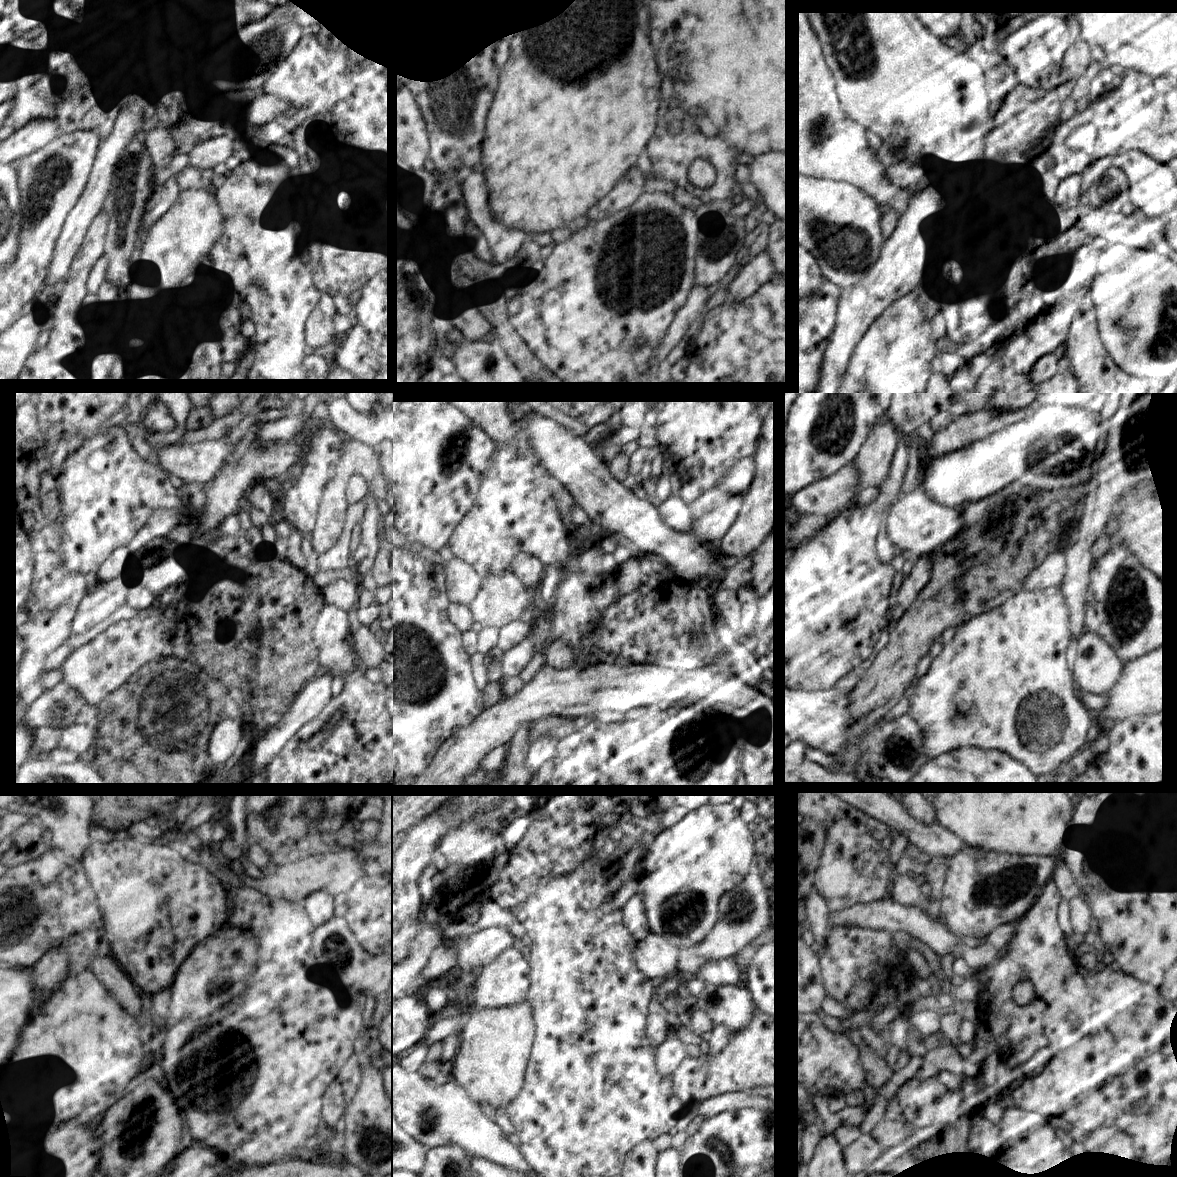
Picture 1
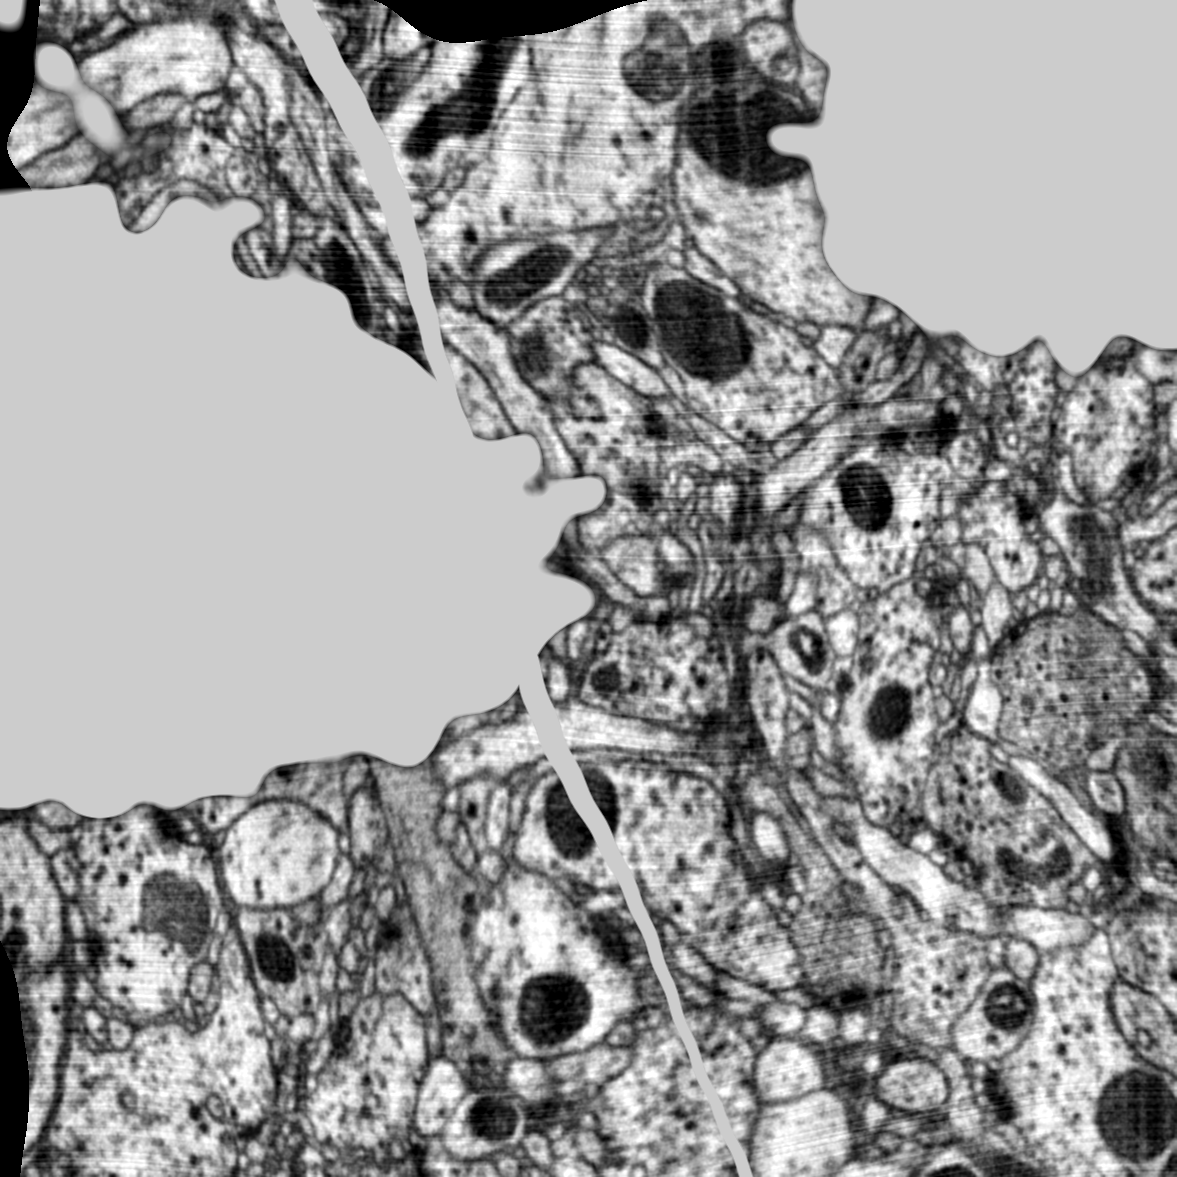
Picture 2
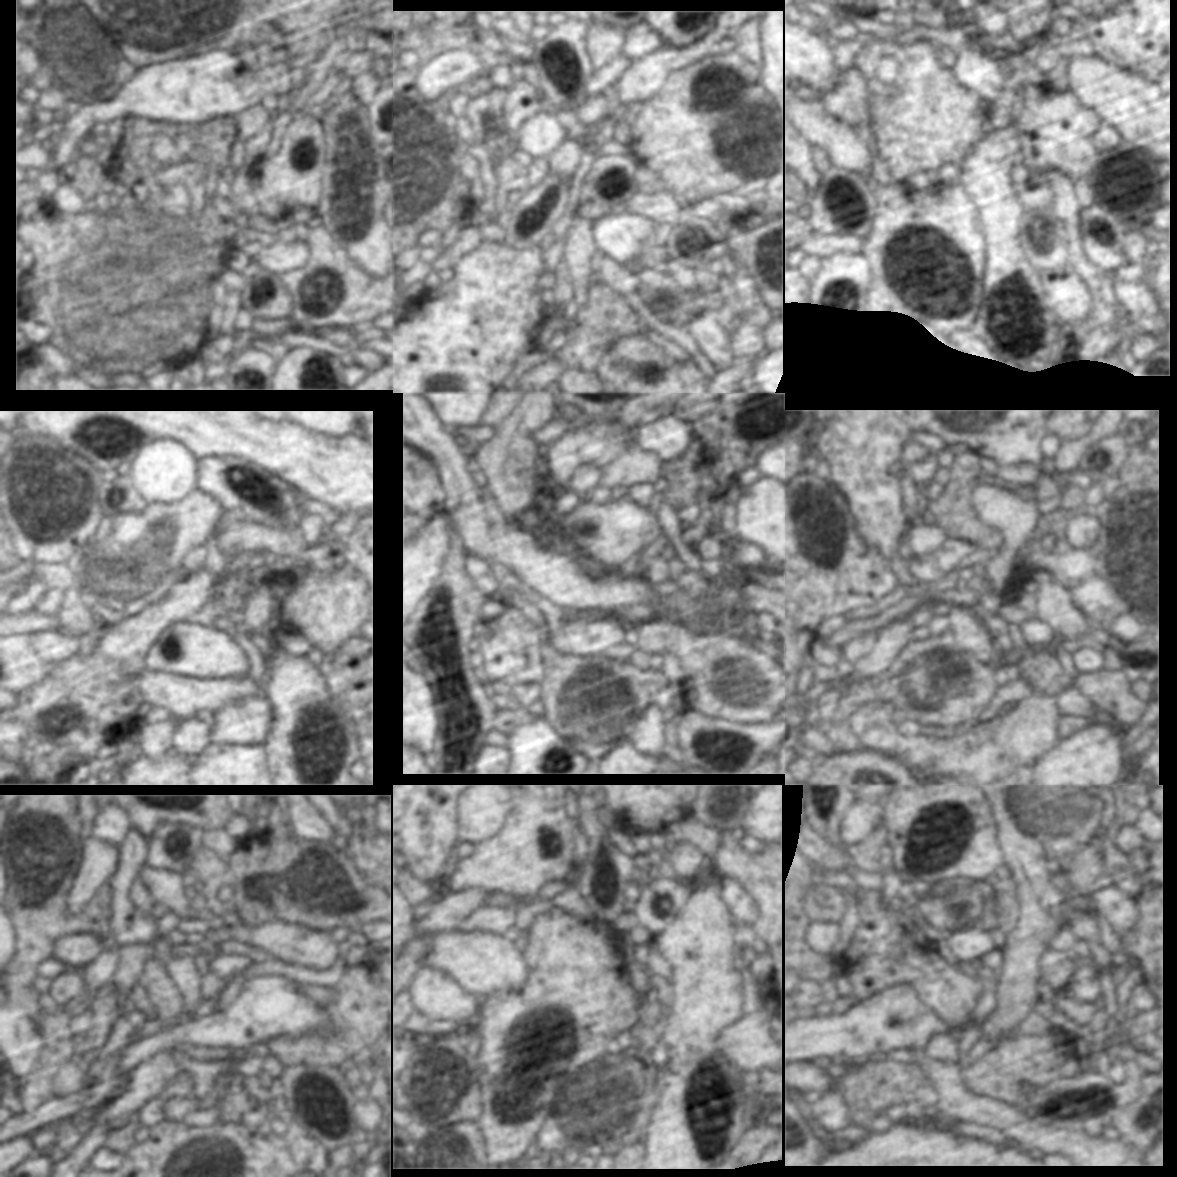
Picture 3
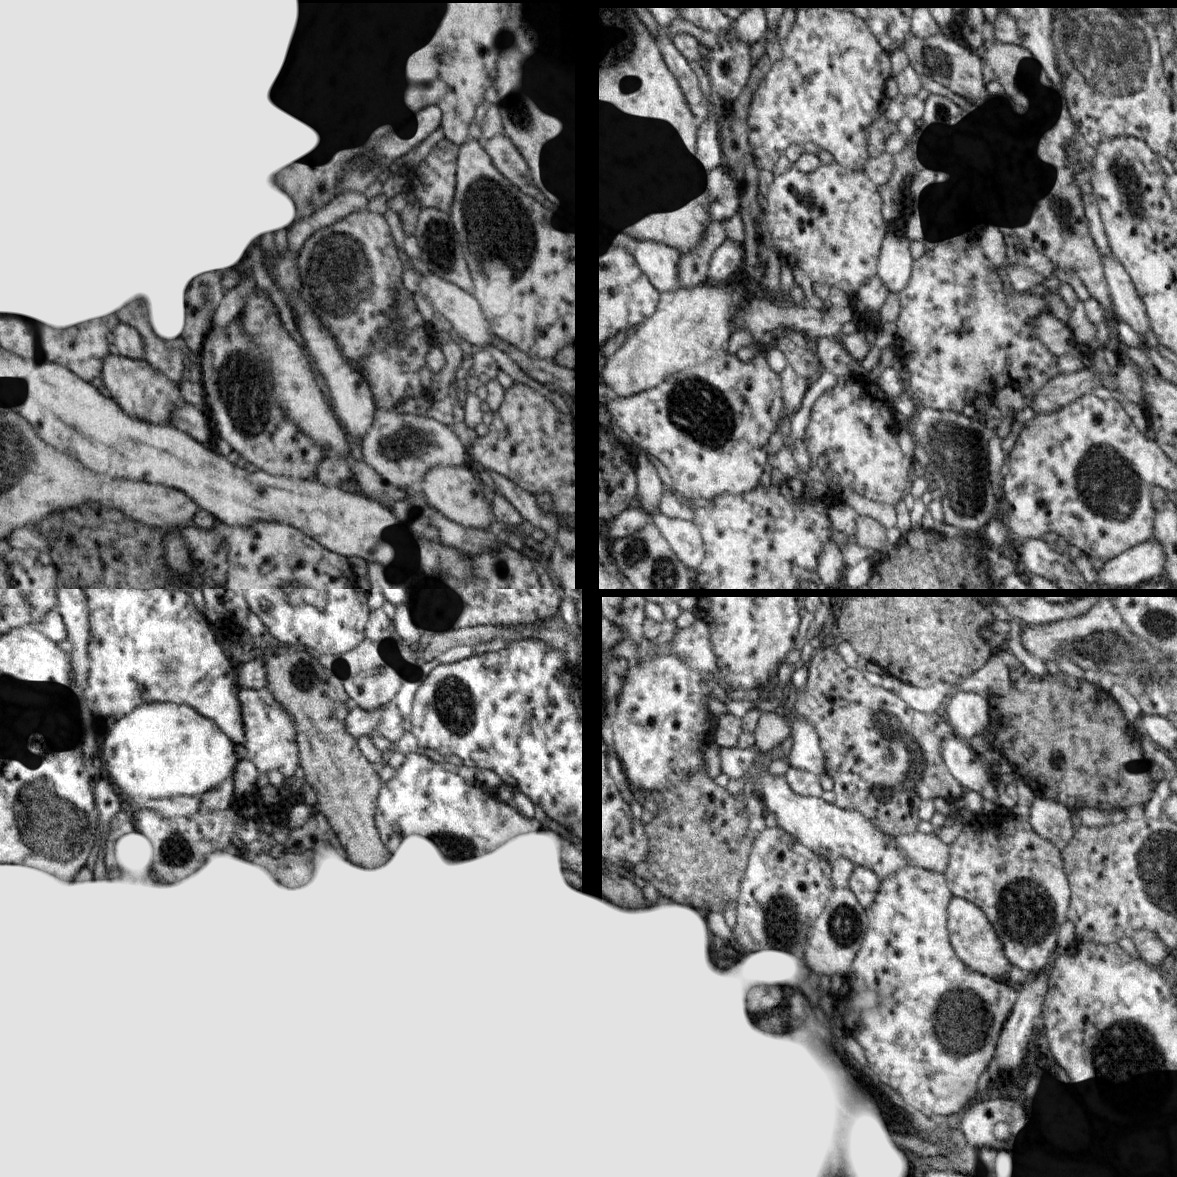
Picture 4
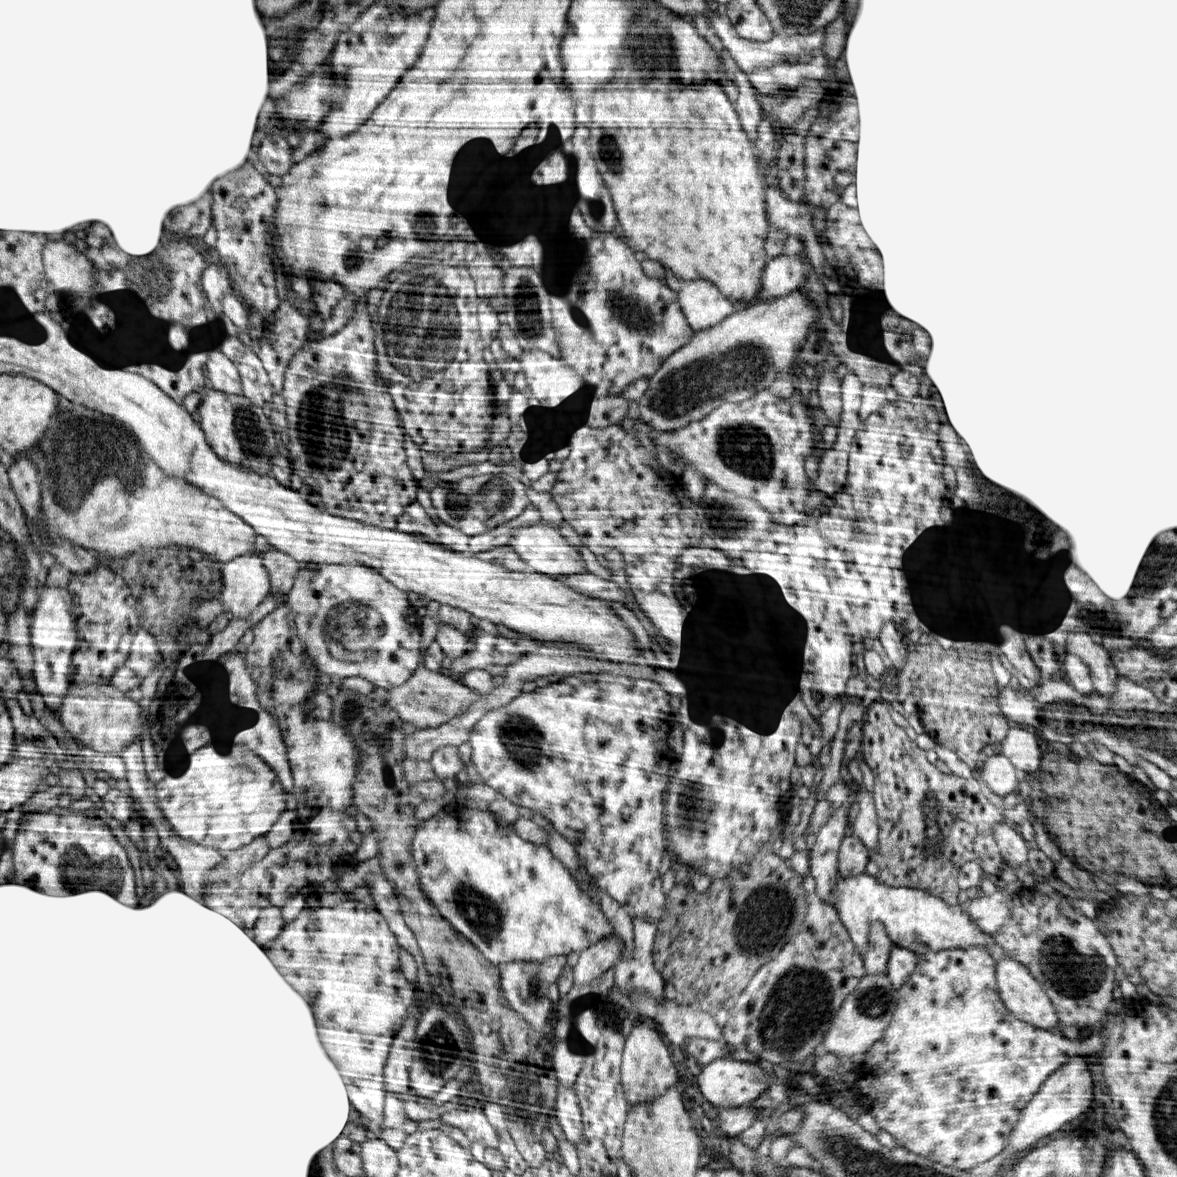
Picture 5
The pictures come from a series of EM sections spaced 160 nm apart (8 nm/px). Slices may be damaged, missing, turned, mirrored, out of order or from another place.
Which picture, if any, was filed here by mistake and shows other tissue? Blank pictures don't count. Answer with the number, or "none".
3

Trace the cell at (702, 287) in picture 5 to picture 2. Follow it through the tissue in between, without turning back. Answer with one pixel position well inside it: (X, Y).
(834, 343)

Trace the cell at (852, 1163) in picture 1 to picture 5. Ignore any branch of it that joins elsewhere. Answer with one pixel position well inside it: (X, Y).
(379, 1163)

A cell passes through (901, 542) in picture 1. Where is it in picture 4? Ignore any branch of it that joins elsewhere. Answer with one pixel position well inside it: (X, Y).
(0, 477)

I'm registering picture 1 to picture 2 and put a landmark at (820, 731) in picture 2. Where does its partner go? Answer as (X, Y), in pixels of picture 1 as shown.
(472, 675)

